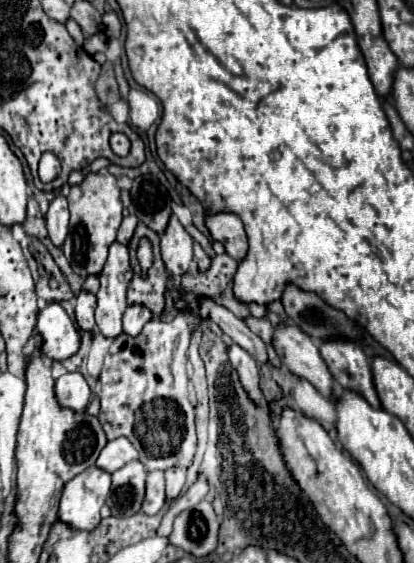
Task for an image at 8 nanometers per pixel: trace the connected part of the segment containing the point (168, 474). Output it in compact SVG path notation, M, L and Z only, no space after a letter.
M169 467L165 471L165 481L167 481L167 499L177 497L185 485L185 469L183 467Z

